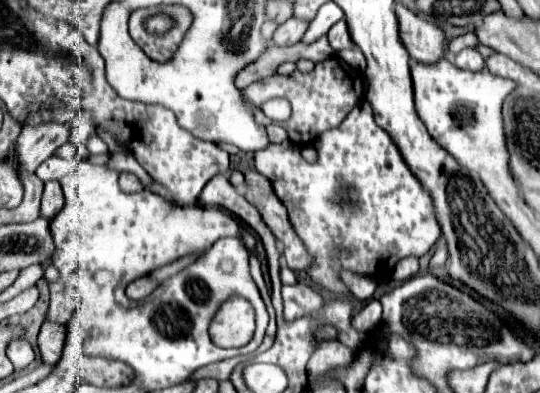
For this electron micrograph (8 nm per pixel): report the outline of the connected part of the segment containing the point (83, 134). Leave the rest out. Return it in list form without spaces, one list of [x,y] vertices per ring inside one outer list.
[[[78,112],[78,116],[70,122],[70,138],[68,142],[76,146],[78,155],[82,159],[89,156],[86,142],[92,134],[92,116],[88,112]]]

